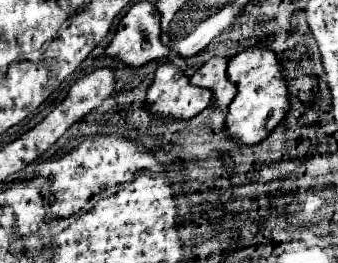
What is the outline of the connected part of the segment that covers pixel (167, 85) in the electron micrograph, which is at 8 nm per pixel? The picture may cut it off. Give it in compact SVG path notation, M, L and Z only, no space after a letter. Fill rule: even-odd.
M159 64L147 92L147 106L155 116L191 118L211 104L211 90L191 84L175 64Z

